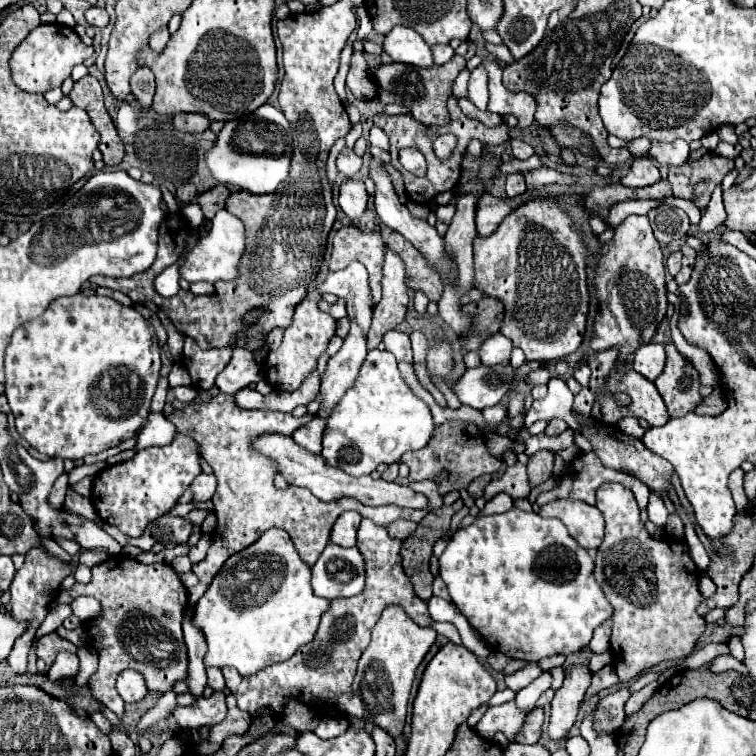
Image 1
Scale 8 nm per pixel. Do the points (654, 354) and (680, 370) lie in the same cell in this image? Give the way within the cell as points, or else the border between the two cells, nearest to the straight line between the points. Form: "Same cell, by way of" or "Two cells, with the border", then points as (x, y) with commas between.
Two cells, with the border (654, 382), (663, 373), (666, 364), (666, 350), (664, 345)

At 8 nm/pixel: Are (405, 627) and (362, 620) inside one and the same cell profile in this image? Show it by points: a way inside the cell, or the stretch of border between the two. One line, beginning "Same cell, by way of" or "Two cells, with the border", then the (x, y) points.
Two cells, with the border (359, 660), (370, 644), (373, 628), (387, 606), (402, 606), (403, 610), (413, 619), (415, 624), (422, 627), (431, 627)

